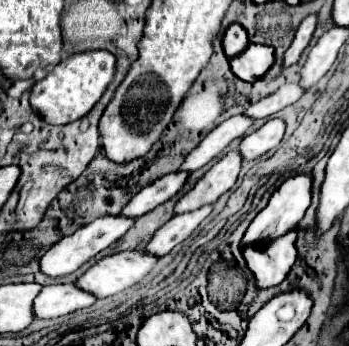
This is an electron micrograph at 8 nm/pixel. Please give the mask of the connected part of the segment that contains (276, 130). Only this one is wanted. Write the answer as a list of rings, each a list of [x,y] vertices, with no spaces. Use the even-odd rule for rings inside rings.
[[[279,117],[269,119],[255,133],[245,135],[245,139],[243,139],[241,147],[239,147],[239,151],[243,153],[243,159],[245,161],[251,161],[251,159],[257,159],[263,153],[275,149],[281,143],[283,133],[285,133],[285,121],[279,119]]]

